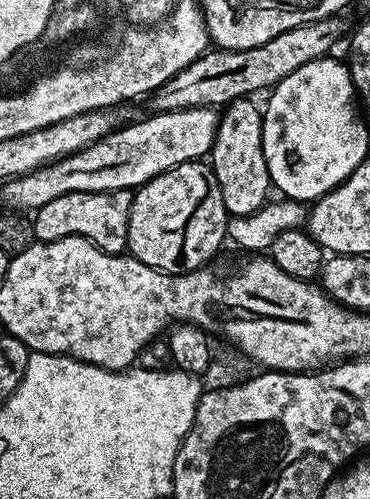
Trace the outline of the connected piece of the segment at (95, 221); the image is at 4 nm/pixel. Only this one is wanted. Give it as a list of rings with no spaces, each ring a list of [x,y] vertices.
[[[74,191],[68,195],[49,201],[49,205],[40,207],[34,212],[35,238],[38,242],[48,243],[61,237],[80,235],[95,243],[105,253],[121,255],[128,250],[130,210],[119,207],[114,194],[96,193],[94,191]]]

